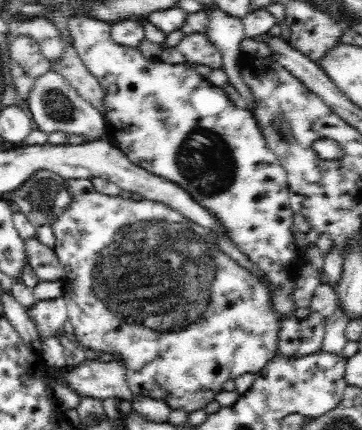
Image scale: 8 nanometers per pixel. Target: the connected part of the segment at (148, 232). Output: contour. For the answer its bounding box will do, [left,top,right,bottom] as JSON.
[50,179,284,413]

